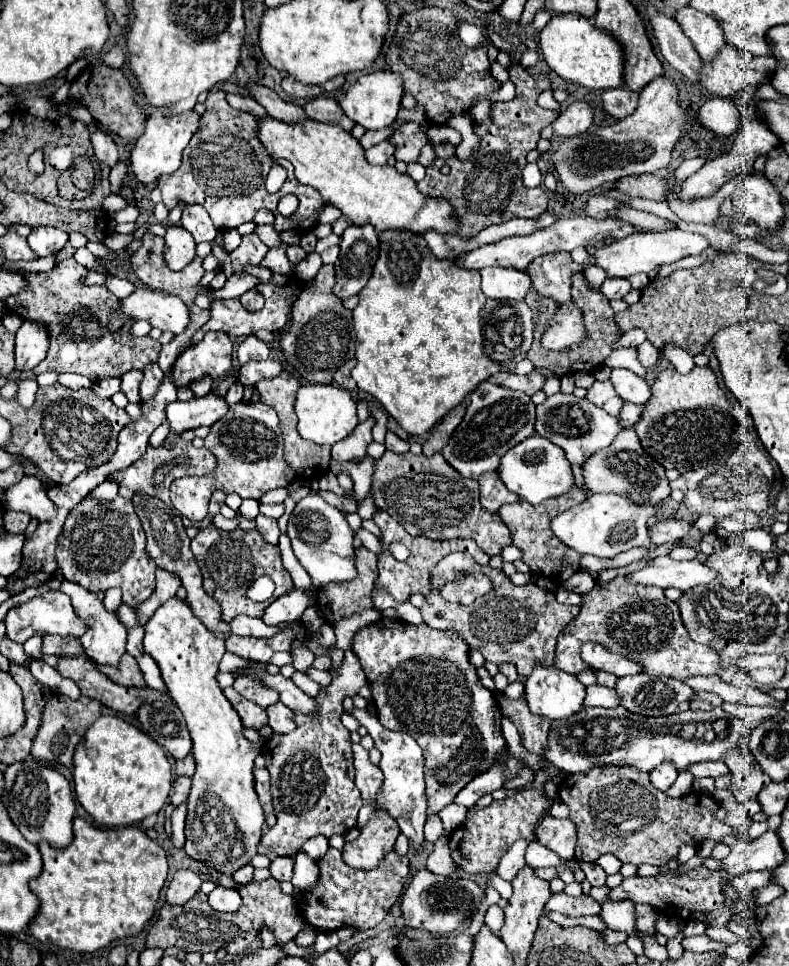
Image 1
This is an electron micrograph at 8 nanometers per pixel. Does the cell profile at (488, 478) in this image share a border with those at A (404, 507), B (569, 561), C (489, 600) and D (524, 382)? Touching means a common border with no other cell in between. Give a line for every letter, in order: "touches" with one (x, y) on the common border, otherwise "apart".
A: touches (480, 502)
B: touches (508, 504)
C: apart
D: apart

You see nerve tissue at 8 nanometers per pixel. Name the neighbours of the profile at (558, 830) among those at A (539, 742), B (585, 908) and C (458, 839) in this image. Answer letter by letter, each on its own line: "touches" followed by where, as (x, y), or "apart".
A: apart
B: apart
C: touches (537, 824)

